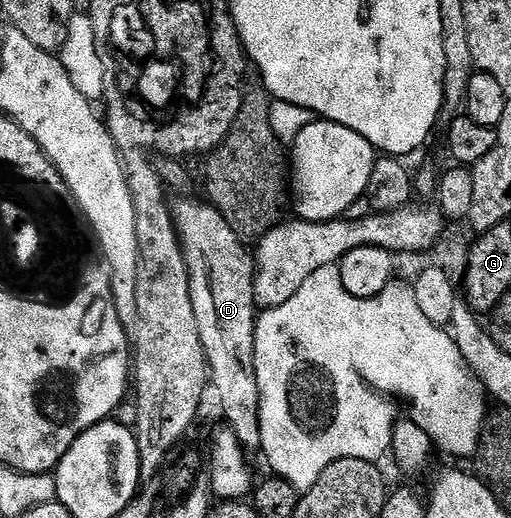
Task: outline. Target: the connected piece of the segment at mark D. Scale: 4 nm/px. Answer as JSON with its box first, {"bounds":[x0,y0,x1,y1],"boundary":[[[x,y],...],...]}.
{"bounds":[172,197,261,435],"boundary":[[[182,197],[180,199],[178,206],[177,203],[172,207],[173,212],[173,222],[177,225],[177,237],[181,239],[181,251],[183,252],[183,256],[185,257],[185,263],[187,264],[187,268],[189,269],[189,283],[191,284],[191,304],[195,304],[195,321],[199,324],[199,340],[203,340],[203,348],[205,349],[205,355],[207,356],[207,360],[209,361],[209,372],[211,375],[211,386],[212,389],[217,389],[217,394],[219,397],[225,401],[225,418],[230,427],[239,428],[240,433],[242,435],[245,434],[253,434],[256,435],[259,430],[259,411],[261,408],[261,397],[259,396],[259,388],[257,387],[257,377],[255,376],[255,336],[253,335],[255,331],[257,331],[257,319],[259,317],[259,307],[257,304],[257,293],[255,292],[255,288],[253,287],[253,275],[255,273],[255,258],[252,253],[249,254],[245,251],[247,248],[246,243],[242,241],[242,239],[232,230],[232,226],[223,218],[223,216],[219,213],[218,210],[215,209],[208,201],[202,200],[203,202],[197,203],[192,197]]]}

